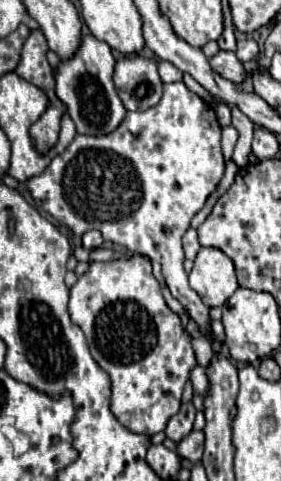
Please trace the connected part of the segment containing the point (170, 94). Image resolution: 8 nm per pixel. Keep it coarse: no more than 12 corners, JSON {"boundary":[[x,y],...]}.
{"boundary":[[183,82],[27,180],[37,208],[159,260],[207,334],[181,238],[225,158]]}

